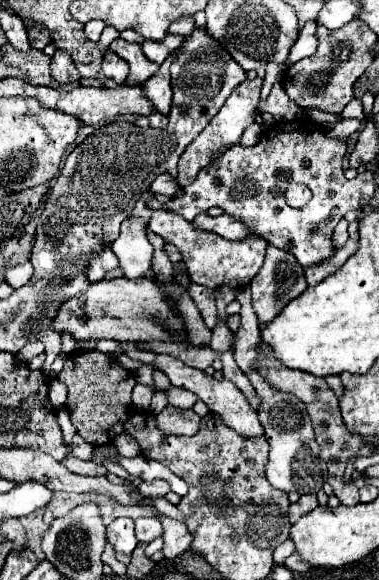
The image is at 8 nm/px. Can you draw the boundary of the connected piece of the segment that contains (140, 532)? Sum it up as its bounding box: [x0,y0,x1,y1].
[136,516,164,542]

